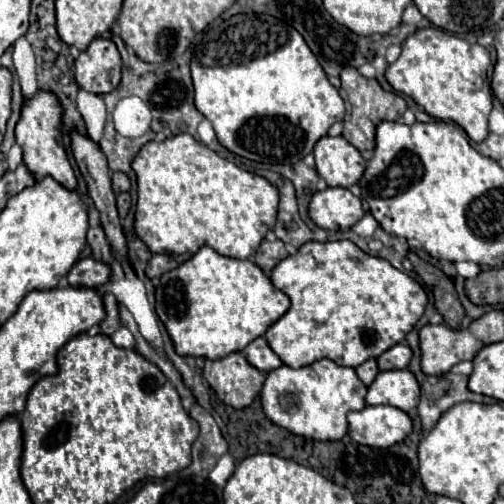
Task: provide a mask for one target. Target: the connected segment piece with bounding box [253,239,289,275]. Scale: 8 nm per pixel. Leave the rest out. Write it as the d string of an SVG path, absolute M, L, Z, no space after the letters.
M265 239L263 243L261 243L261 247L259 247L259 251L253 255L253 261L269 275L271 271L273 271L273 267L281 261L281 259L285 259L289 253L285 251L285 243L283 241L279 241L279 239L275 239L275 241L269 241L269 239Z

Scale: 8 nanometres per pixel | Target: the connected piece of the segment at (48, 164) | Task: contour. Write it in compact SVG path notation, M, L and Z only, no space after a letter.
M37 89L35 95L25 99L25 103L21 107L21 117L15 127L15 137L23 149L23 161L29 167L29 171L35 175L35 179L43 179L45 175L51 175L63 187L75 189L77 179L75 179L73 167L69 163L69 157L65 153L65 147L63 147L63 143L59 139L59 131L57 131L57 127L61 127L61 117L63 117L63 107L61 107L57 95L51 91Z

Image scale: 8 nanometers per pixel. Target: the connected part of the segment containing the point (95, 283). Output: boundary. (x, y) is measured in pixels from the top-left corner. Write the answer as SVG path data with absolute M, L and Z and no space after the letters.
M85 257L73 265L67 279L71 285L101 287L111 279L111 275L113 275L113 271L111 271L111 267L107 267L107 263L99 263L93 257Z

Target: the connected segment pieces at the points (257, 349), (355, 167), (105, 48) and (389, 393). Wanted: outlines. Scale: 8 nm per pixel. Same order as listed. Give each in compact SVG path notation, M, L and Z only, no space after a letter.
M257 337L255 341L251 341L245 349L245 355L253 367L257 367L259 371L265 371L265 373L283 365L283 361L273 353L269 343L265 341L265 337Z
M321 137L313 155L317 173L327 181L329 187L355 185L367 167L361 153L343 137Z
M97 37L75 59L75 81L83 91L105 95L121 81L121 55L111 39Z
M409 369L381 371L367 391L367 405L393 405L413 411L419 403L419 383Z

